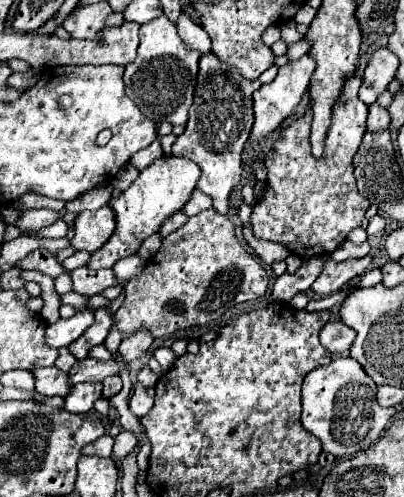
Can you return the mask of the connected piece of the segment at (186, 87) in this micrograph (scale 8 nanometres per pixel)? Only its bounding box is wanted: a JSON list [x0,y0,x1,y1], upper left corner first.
[124,16,198,124]

